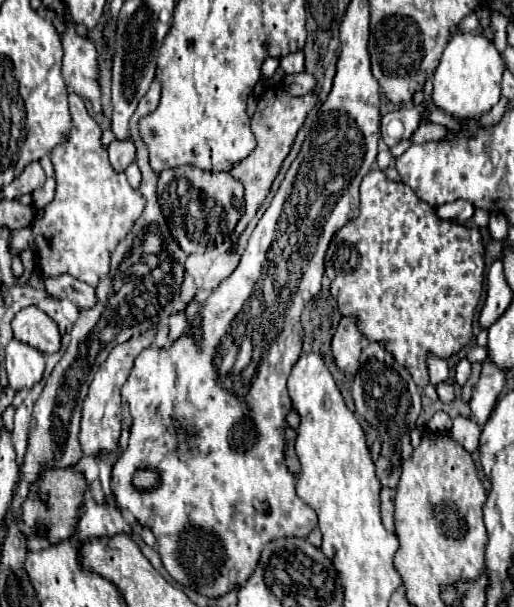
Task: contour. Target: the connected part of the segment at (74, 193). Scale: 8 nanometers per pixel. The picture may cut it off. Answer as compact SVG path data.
M73 91L69 93L69 111L71 111L73 127L67 133L67 139L51 151L55 179L57 179L55 199L43 209L43 217L39 215L33 221L31 229L35 235L35 255L37 255L37 263L39 263L43 277L49 277L49 275L57 277L57 275L69 273L69 275L95 287L97 281L109 273L111 251L117 247L117 243L121 239L125 239L125 235L131 231L135 221L141 217L145 199L141 197L139 191L133 191L129 187L125 173L113 171L113 167L107 159L107 151L101 147L101 129L95 123L95 119L87 113L81 97L75 95Z

